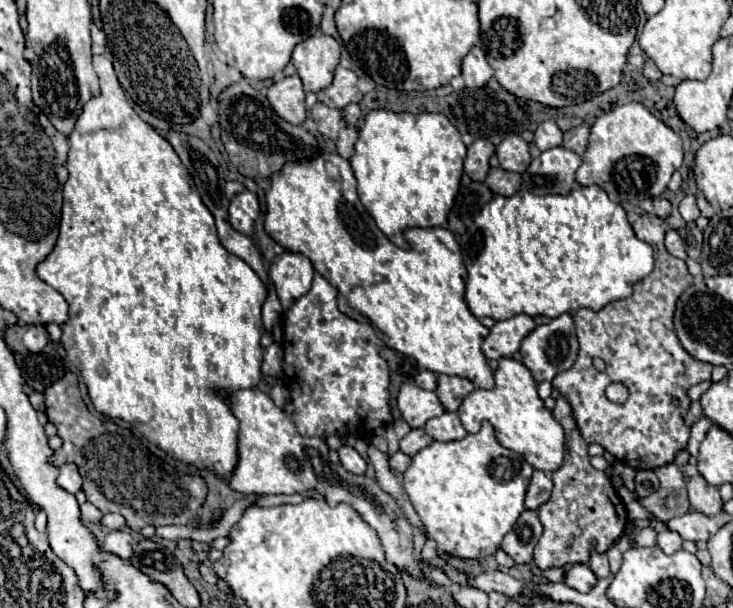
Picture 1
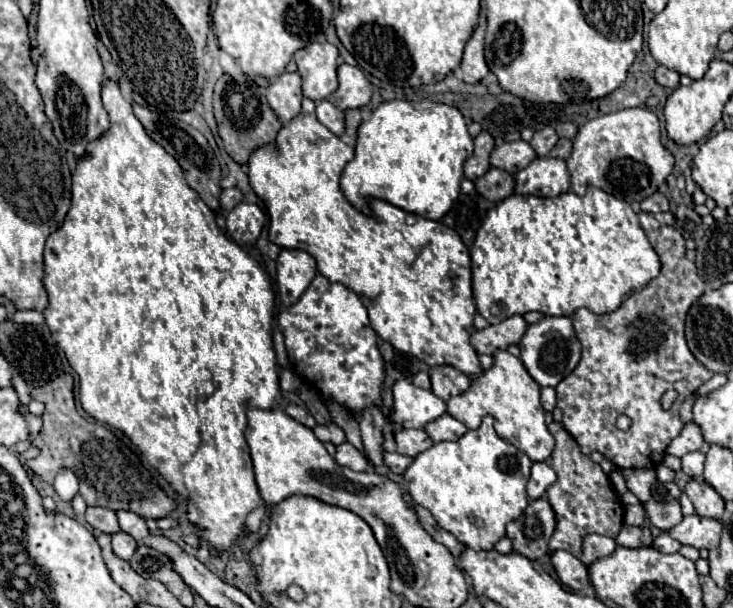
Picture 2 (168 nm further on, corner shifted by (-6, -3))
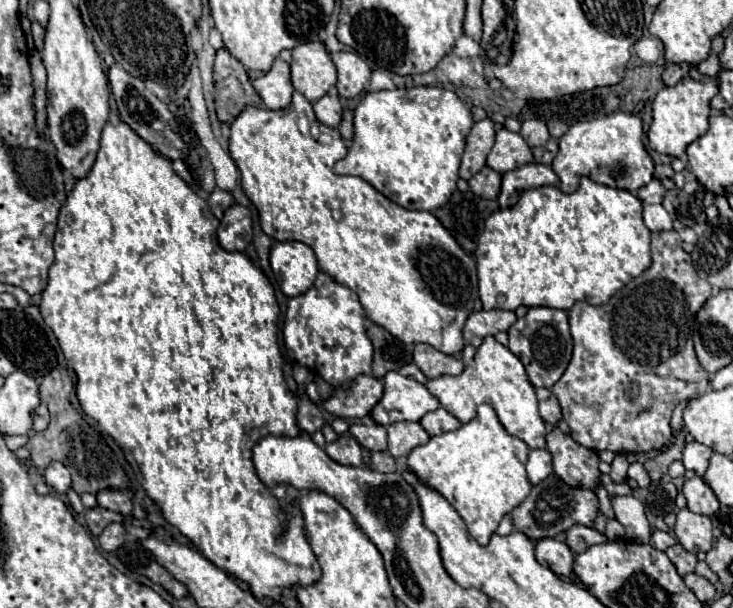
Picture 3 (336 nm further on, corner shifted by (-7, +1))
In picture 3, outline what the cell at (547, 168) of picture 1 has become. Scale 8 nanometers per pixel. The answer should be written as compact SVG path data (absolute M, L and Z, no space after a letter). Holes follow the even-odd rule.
M538 163L522 165L502 175L498 205L500 209L514 207L520 193L524 193L526 189L536 189L544 185L558 185L558 175L552 171L550 165L538 165Z

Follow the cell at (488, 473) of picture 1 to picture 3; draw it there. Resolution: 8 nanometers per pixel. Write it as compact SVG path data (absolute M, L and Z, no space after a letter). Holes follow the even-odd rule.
M484 403L478 407L476 417L460 429L434 435L426 445L414 447L406 465L420 481L442 493L466 521L470 535L480 545L486 545L500 519L530 495L532 485L526 475L528 453L530 447L522 439L508 435L496 411Z

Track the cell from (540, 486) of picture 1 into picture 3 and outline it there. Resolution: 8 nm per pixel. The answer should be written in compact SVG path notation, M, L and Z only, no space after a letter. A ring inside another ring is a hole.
M532 449L528 463L526 463L526 471L528 471L528 479L532 485L540 483L542 479L546 479L552 473L552 457L546 449Z

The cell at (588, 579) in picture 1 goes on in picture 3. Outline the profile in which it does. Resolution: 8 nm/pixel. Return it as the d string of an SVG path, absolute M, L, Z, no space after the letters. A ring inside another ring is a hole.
M538 539L534 545L538 563L550 567L558 577L570 577L574 565L574 553L564 541L552 539Z

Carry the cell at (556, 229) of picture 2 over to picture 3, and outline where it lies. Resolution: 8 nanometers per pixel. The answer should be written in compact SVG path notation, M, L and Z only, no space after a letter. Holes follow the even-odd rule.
M584 177L584 179L580 179L580 187L574 193L562 193L558 187L552 187L552 185L538 187L538 189L528 189L520 195L520 201L514 207L492 213L486 219L486 229L478 239L474 259L476 259L476 267L478 267L478 285L480 285L480 299L482 299L484 309L514 311L520 305L526 305L526 307L540 307L542 305L542 307L554 307L554 309L568 311L576 301L586 301L590 305L606 303L620 287L624 287L630 279L638 277L644 269L648 269L650 263L652 263L652 257L650 257L650 229L642 221L642 201L638 197L634 197L630 191L606 187L606 185L600 185L600 183Z

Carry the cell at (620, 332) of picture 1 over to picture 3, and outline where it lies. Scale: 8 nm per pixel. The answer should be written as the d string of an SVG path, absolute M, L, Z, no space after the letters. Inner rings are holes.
M658 231L652 233L652 265L638 275L636 279L630 279L624 287L622 287L622 295L620 291L616 291L616 295L612 295L612 299L604 305L590 305L590 303L574 303L574 307L568 311L568 321L570 321L570 335L574 341L574 351L572 351L572 359L564 371L564 375L556 381L556 385L552 387L552 393L558 397L560 405L562 405L562 413L564 413L564 421L570 427L570 435L574 441L578 441L580 445L592 449L592 451L614 451L614 453L648 453L652 449L658 449L662 445L666 445L672 437L670 431L670 417L674 407L684 401L684 399L696 399L700 395L704 395L710 389L710 375L700 367L696 353L694 353L694 343L692 343L692 333L690 333L690 323L694 327L694 315L698 313L698 309L704 305L704 301L712 295L712 287L708 281L702 281L696 275L696 269L692 265L690 255L682 249L682 239L676 231Z

